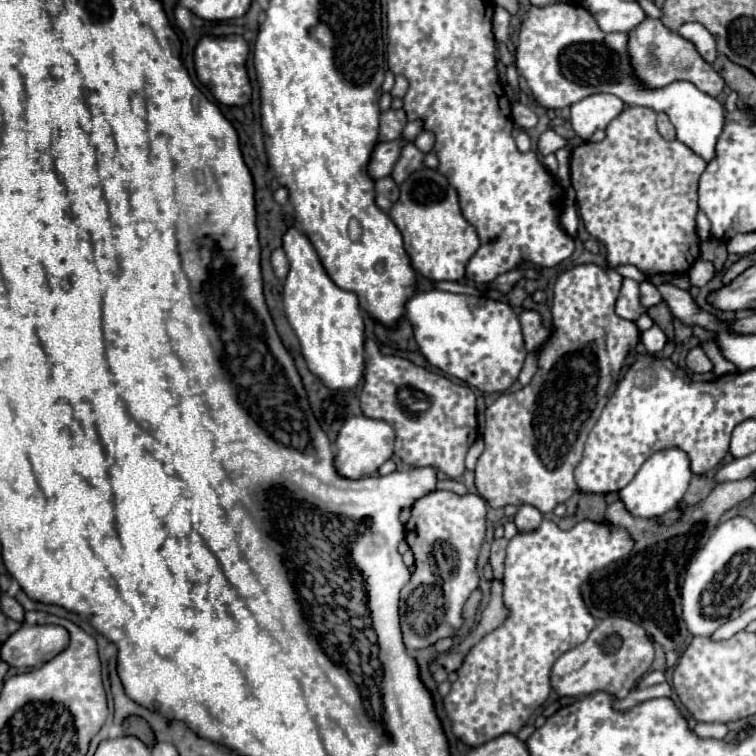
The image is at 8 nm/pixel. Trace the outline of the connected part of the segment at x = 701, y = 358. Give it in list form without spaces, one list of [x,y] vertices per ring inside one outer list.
[[[693,347],[693,349],[689,351],[689,355],[687,355],[685,361],[687,361],[687,367],[689,367],[693,373],[707,373],[707,371],[713,369],[709,357],[703,353],[703,349],[697,349],[697,347]]]

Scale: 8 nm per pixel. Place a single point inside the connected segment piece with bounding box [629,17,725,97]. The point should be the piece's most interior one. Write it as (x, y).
(659, 56)

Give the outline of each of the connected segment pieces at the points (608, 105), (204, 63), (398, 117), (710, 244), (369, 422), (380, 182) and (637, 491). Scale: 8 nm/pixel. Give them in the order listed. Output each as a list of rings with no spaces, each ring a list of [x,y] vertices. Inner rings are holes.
[[[595,93],[583,101],[571,105],[569,123],[577,137],[589,141],[597,129],[605,129],[607,123],[623,111],[623,101],[609,93]]]
[[[225,35],[225,37],[203,37],[195,47],[195,73],[199,81],[219,99],[219,103],[229,107],[247,105],[251,99],[251,83],[247,75],[247,57],[249,45],[241,35]]]
[[[389,109],[385,113],[381,113],[381,119],[379,119],[379,141],[385,141],[385,139],[397,139],[401,137],[401,131],[407,123],[407,117],[405,117],[405,111],[399,109]]]
[[[711,237],[701,241],[699,261],[711,261],[715,265],[715,269],[721,269],[725,259],[727,259],[727,249],[725,249],[723,241],[717,241],[717,239],[711,239]]]
[[[365,415],[351,417],[351,421],[345,421],[343,429],[339,431],[335,447],[337,447],[335,465],[337,465],[337,471],[343,477],[359,479],[359,477],[365,477],[365,475],[373,475],[393,455],[395,429],[387,421],[371,419],[371,417],[365,417]]]
[[[383,177],[375,181],[375,191],[377,191],[377,205],[383,211],[389,211],[393,203],[399,199],[399,187],[393,181],[393,177]]]
[[[667,449],[653,453],[637,471],[633,481],[619,491],[619,499],[633,517],[659,517],[675,509],[681,503],[683,493],[691,481],[693,473],[689,469],[689,459],[679,449]]]

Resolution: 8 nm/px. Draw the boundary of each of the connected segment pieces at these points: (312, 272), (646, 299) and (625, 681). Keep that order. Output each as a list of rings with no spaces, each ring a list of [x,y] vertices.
[[[287,227],[287,231],[283,233],[283,249],[285,249],[287,259],[291,263],[291,271],[289,271],[289,275],[285,279],[285,287],[283,287],[283,307],[285,307],[285,315],[289,319],[289,325],[293,327],[295,335],[301,343],[301,353],[307,361],[307,367],[329,389],[353,389],[363,375],[363,357],[365,357],[365,351],[363,351],[363,317],[361,317],[361,311],[359,311],[357,295],[337,287],[331,281],[331,277],[323,269],[319,255],[313,249],[311,241],[297,227]]]
[[[643,281],[639,285],[640,302],[644,307],[651,307],[660,303],[663,298],[659,291],[649,283],[649,281]]]
[[[609,617],[607,621],[597,623],[597,627],[589,633],[585,643],[563,653],[555,661],[551,671],[551,685],[563,697],[605,691],[621,699],[627,697],[629,691],[637,685],[639,677],[647,671],[651,661],[653,661],[653,641],[647,637],[645,629],[623,617]]]

